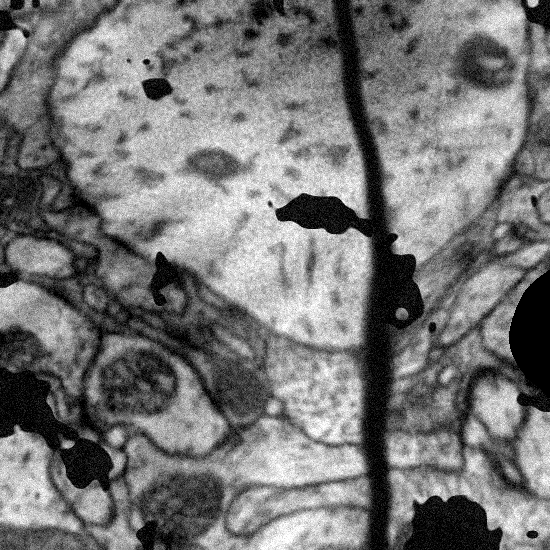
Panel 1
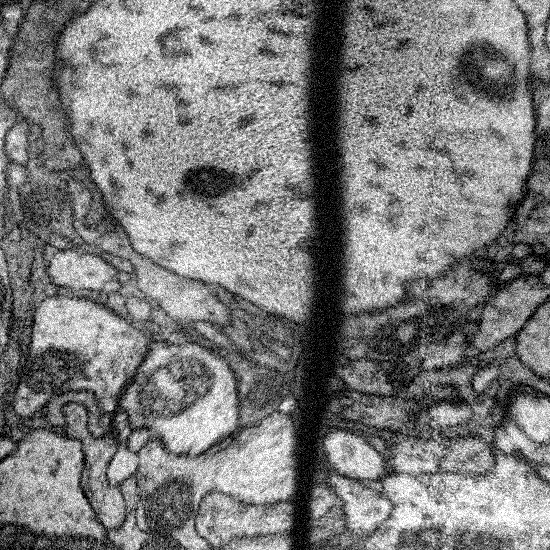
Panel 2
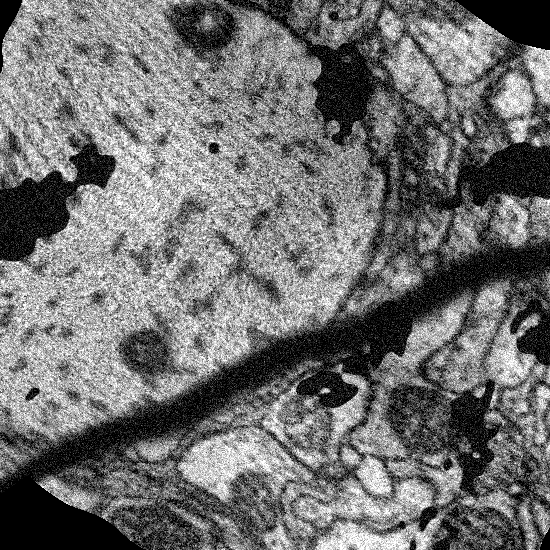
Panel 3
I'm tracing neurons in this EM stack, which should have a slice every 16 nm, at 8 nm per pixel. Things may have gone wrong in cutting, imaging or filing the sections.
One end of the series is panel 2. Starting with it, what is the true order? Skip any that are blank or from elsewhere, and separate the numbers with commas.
2, 3, 1

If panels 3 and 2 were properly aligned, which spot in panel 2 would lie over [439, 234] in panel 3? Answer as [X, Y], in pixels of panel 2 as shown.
[365, 386]

